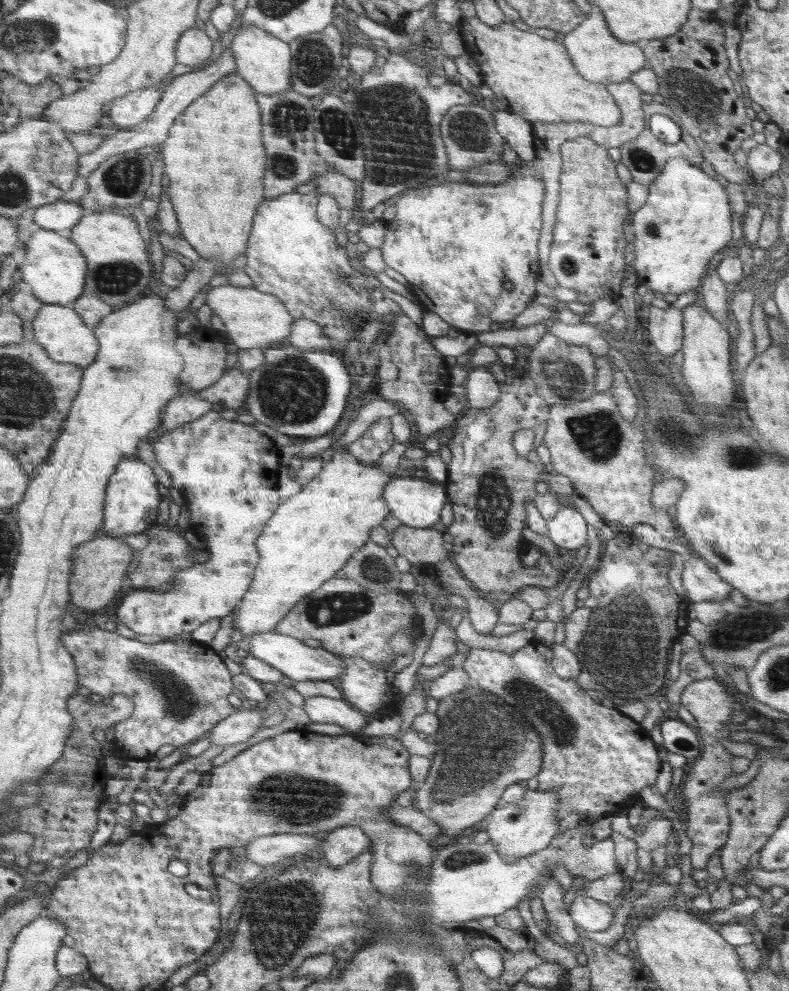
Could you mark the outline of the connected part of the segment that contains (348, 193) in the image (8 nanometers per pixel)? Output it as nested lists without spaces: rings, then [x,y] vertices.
[[[332,169],[324,174],[316,174],[312,180],[318,183],[316,198],[320,198],[322,193],[330,193],[339,203],[340,208],[350,212],[356,208],[356,204],[358,205],[359,184],[357,181]]]

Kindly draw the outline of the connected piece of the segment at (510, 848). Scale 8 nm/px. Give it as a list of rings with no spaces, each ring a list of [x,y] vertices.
[[[530,791],[524,799],[516,804],[496,806],[490,814],[490,824],[484,824],[483,830],[488,833],[489,841],[494,843],[496,850],[504,859],[515,860],[544,850],[554,840],[558,833],[560,819],[555,818],[555,812],[560,807],[559,795],[555,791]]]

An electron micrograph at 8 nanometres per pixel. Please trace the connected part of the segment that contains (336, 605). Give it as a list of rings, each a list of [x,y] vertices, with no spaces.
[[[331,578],[324,582],[314,593],[298,601],[275,631],[292,635],[301,641],[306,638],[317,639],[324,650],[334,654],[360,656],[374,665],[388,663],[388,659],[396,662],[397,655],[390,646],[390,640],[396,633],[406,631],[406,634],[410,634],[413,650],[424,635],[422,617],[417,613],[409,593],[376,594],[348,578]]]

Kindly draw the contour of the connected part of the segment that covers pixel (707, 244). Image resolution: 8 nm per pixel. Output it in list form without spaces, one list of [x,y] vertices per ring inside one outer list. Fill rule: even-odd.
[[[672,157],[668,159],[668,163],[662,167],[660,171],[660,176],[656,178],[656,182],[649,185],[648,198],[646,203],[644,203],[635,213],[630,215],[632,226],[631,231],[634,235],[634,270],[638,275],[638,285],[642,290],[646,290],[650,295],[660,295],[665,294],[681,295],[689,290],[698,289],[703,282],[703,279],[707,276],[707,271],[709,270],[710,260],[714,258],[716,252],[720,252],[722,248],[728,246],[728,242],[732,240],[732,218],[730,218],[730,206],[728,206],[728,193],[724,192],[724,186],[720,186],[718,180],[714,180],[714,177],[704,174],[702,169],[695,163],[691,163],[688,159],[682,157]]]

